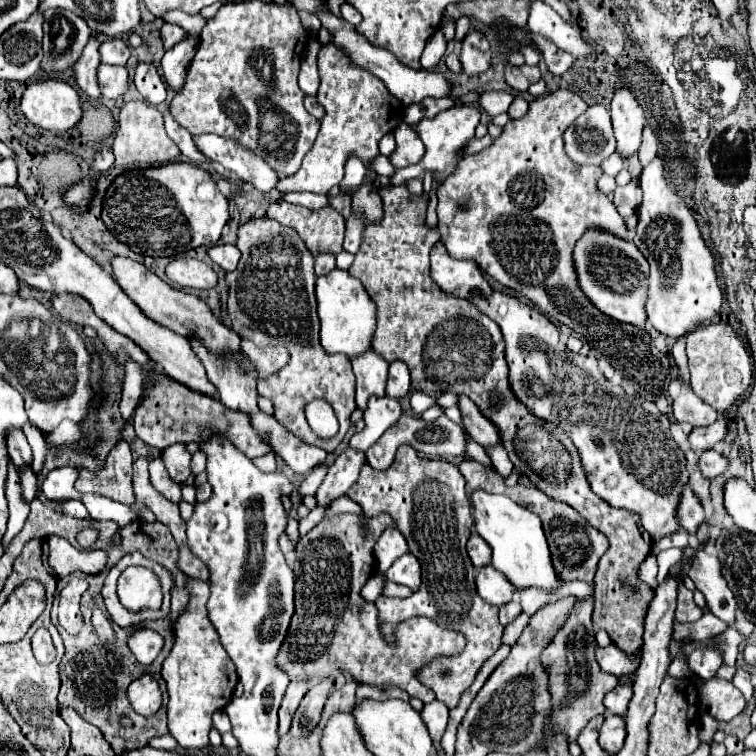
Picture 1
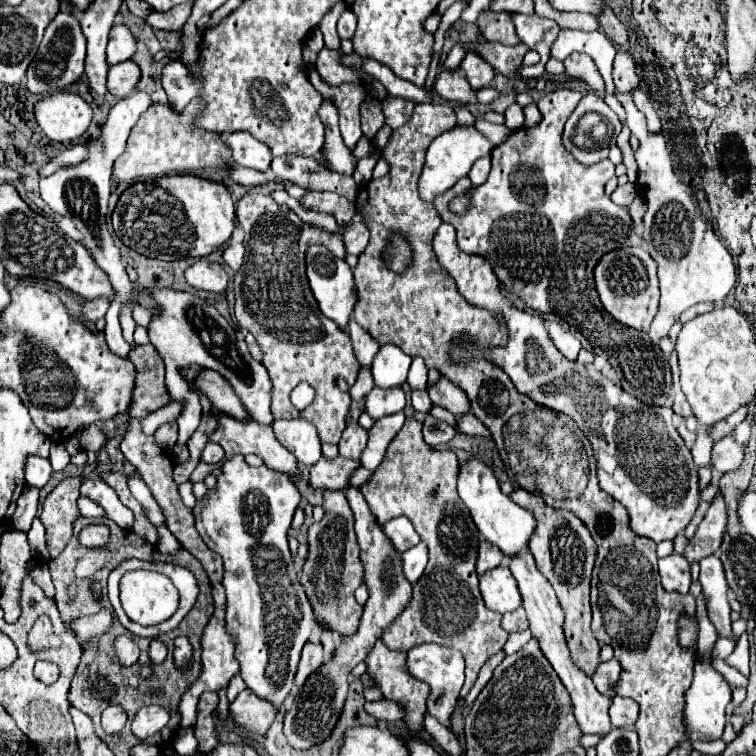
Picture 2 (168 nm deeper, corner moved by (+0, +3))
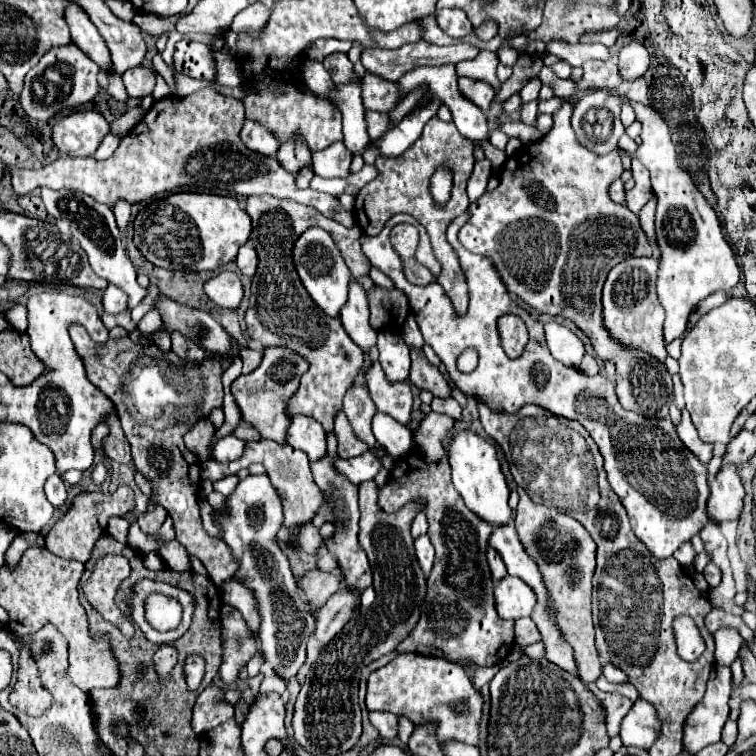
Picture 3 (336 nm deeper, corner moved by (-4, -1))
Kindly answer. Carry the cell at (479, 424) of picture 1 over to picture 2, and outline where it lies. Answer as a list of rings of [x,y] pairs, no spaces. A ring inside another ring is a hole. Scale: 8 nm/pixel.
[[[444,375],[436,381],[436,385],[426,387],[426,391],[428,391],[434,405],[440,405],[440,407],[448,409],[450,413],[466,413],[466,411],[470,411],[470,403],[468,403],[466,393]]]

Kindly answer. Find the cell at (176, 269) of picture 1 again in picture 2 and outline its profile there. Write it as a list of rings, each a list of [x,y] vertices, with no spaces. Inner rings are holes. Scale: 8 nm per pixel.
[[[200,259],[186,271],[186,281],[194,289],[224,293],[228,287],[228,273],[224,271],[220,263],[210,263],[210,261]]]

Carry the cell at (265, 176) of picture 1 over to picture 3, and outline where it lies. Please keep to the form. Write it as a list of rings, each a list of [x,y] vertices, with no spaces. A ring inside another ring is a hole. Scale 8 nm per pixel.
[[[246,121],[242,131],[240,131],[242,143],[248,149],[254,149],[254,153],[262,153],[266,157],[274,157],[278,151],[278,141],[272,133],[268,133],[262,125],[254,123],[254,121]]]

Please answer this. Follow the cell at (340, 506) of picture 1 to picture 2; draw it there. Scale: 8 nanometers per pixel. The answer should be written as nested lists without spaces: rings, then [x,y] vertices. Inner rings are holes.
[[[360,487],[346,489],[346,499],[356,517],[356,535],[358,535],[358,545],[360,545],[360,557],[362,557],[364,571],[366,571],[364,583],[368,587],[370,599],[364,605],[364,613],[360,617],[358,631],[352,635],[340,637],[340,643],[338,643],[334,655],[308,675],[306,683],[298,689],[292,707],[286,711],[284,735],[294,749],[310,749],[310,747],[322,743],[326,737],[330,737],[332,729],[336,727],[336,723],[342,715],[342,707],[348,697],[350,671],[368,657],[368,653],[376,645],[376,641],[382,639],[384,629],[400,617],[400,613],[406,609],[406,605],[412,599],[412,585],[404,577],[400,553],[392,545],[392,541],[384,535],[382,525],[372,515]]]

